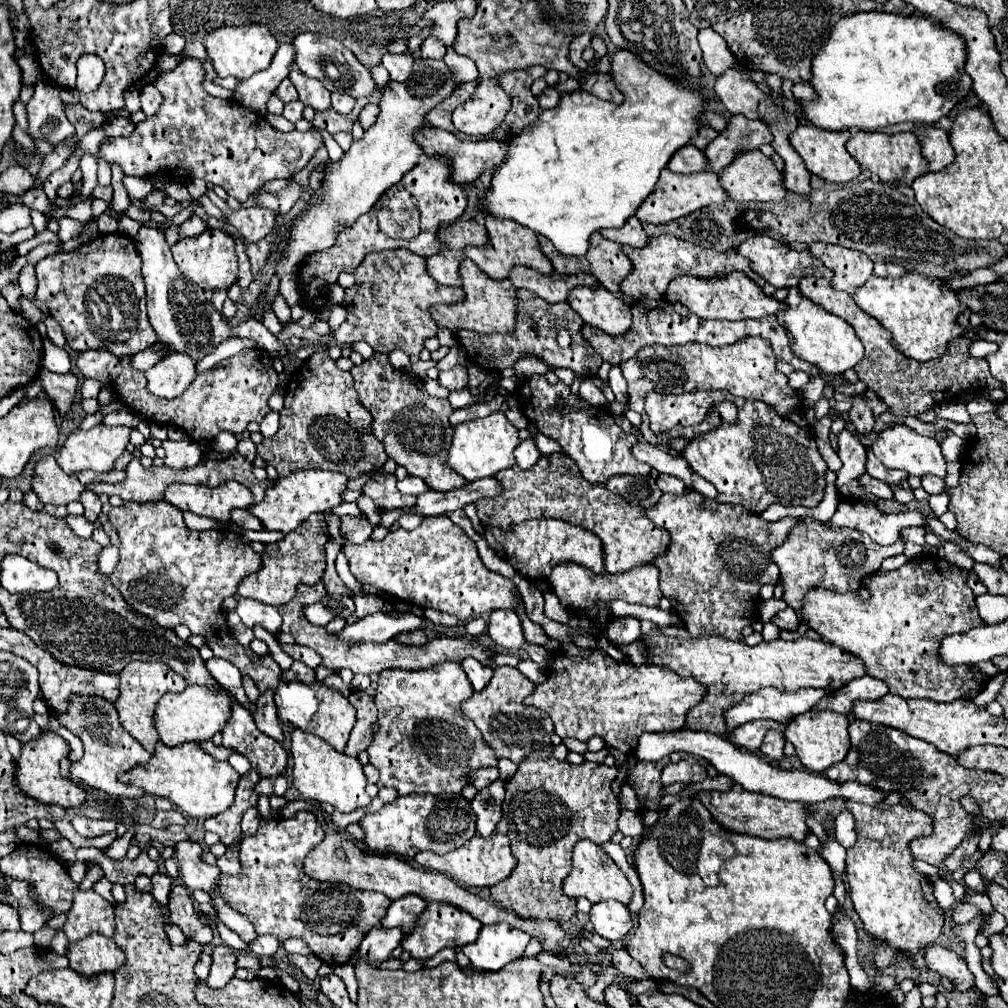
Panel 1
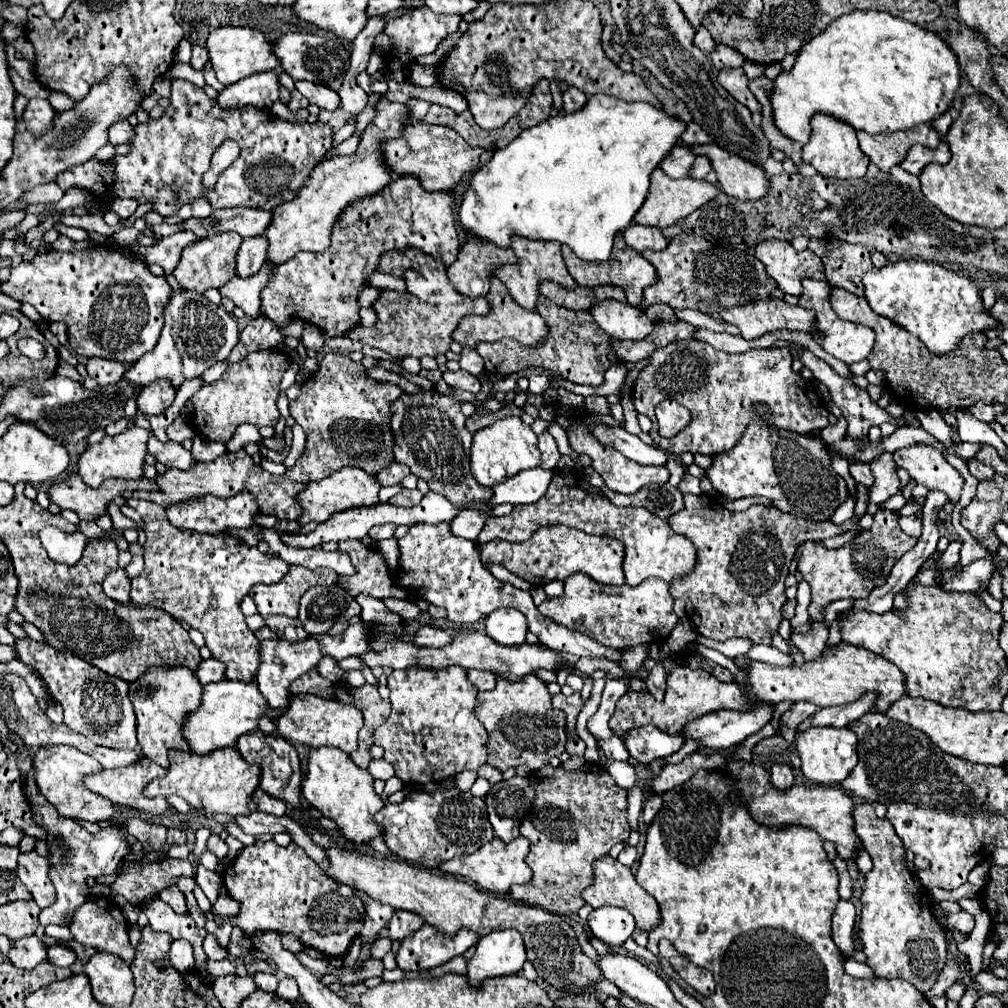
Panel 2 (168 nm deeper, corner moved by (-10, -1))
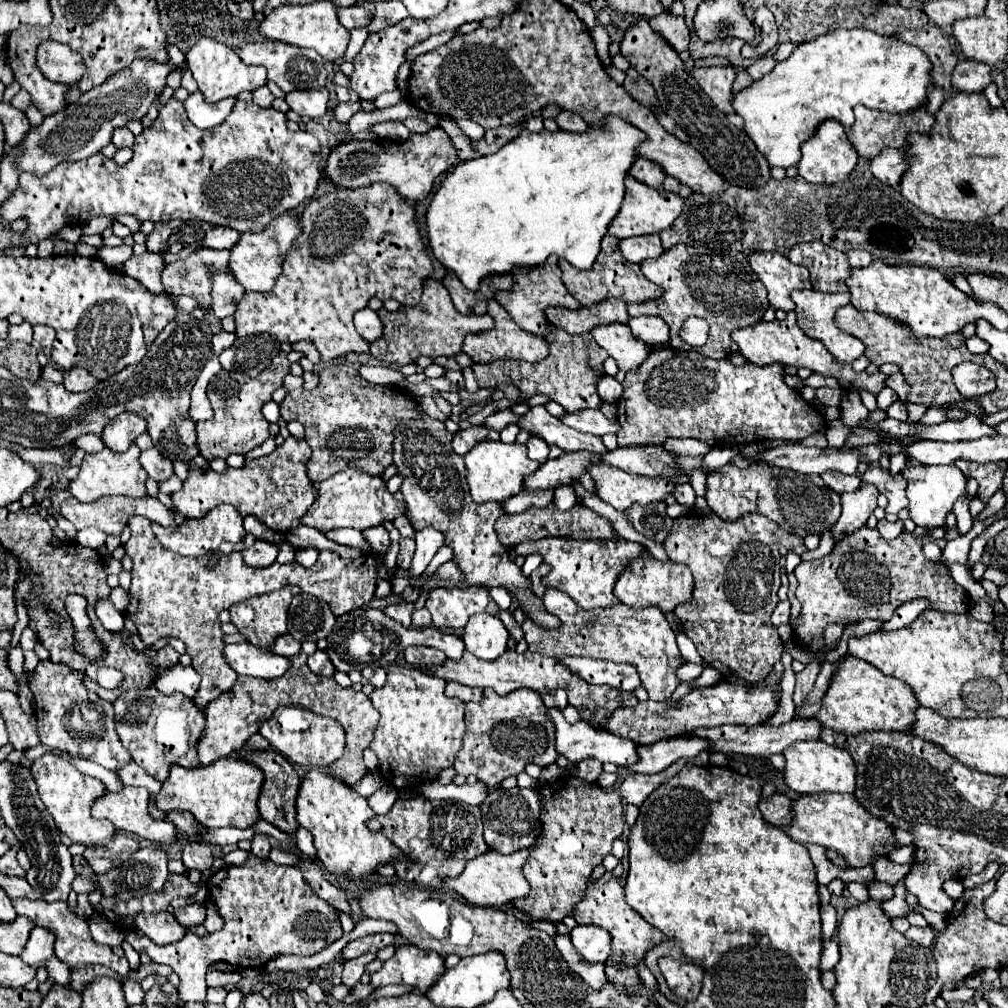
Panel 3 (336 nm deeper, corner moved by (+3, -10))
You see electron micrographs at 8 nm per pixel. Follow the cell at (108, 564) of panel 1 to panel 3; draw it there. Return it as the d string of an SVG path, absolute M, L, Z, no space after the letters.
M103 598L95 602L95 612L105 630L109 632L123 632L123 614L113 606L111 600Z

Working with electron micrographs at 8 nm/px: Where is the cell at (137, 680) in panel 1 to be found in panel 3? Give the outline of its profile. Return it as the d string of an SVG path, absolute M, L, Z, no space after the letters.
M159 694L159 698L151 698L151 702L153 704L143 704L141 698L137 698L135 702L127 702L123 696L117 698L113 704L115 722L117 722L117 734L123 746L129 750L131 758L153 778L163 782L169 774L171 764L181 764L185 768L193 768L199 764L195 754L195 744L197 744L197 736L203 732L205 716L195 706L193 700L181 694L173 694L165 698Z

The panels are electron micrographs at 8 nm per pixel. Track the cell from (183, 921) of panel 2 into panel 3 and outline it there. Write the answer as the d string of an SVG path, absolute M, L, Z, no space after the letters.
M249 854L241 866L223 866L207 878L209 898L215 902L225 926L219 932L199 938L185 934L175 944L155 944L139 930L127 930L125 940L153 962L167 964L179 976L177 994L181 1002L205 1002L205 974L209 964L227 962L237 968L263 968L277 954L311 956L343 936L339 912L321 900L307 884L299 868L281 866Z

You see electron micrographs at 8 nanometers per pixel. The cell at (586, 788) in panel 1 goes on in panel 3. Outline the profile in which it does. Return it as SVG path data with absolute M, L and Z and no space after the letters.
M567 776L567 786L541 784L539 800L543 812L541 834L529 848L523 876L531 884L531 892L525 898L517 898L511 906L533 920L561 922L573 914L575 904L583 898L587 878L593 868L611 852L611 844L623 832L623 802L619 792L603 792L597 784Z

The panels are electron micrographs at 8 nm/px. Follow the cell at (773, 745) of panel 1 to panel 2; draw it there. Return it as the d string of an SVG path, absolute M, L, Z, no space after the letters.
M788 763L772 765L772 769L770 769L770 783L776 783L774 787L788 789L788 787L792 787L792 781L794 781L794 777L792 777L792 769L790 769Z

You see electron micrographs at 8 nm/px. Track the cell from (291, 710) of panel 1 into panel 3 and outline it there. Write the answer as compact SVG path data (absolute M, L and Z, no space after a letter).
M281 706L275 710L271 720L267 720L261 728L259 734L267 738L267 742L289 762L301 764L301 766L317 766L317 768L327 768L331 762L339 760L345 750L345 730L339 722L317 716L311 710L303 710L301 706Z

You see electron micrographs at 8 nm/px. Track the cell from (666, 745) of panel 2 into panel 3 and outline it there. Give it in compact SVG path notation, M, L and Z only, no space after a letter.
M547 708L549 718L553 720L555 728L557 728L557 752L561 752L563 756L569 758L569 762L581 762L587 756L597 758L599 762L611 762L615 766L631 766L635 762L639 762L639 754L637 754L637 744L631 738L621 738L615 736L603 728L593 728L591 724L583 722L583 724L565 724L563 714L559 708Z

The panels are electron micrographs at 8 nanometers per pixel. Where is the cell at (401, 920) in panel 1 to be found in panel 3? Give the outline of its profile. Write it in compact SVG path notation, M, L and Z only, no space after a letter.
M371 934L371 936L363 936L363 938L357 938L353 942L349 942L345 948L343 948L343 958L345 960L351 960L355 956L361 956L365 952L377 952L385 946L391 946L395 942L395 936L393 934Z

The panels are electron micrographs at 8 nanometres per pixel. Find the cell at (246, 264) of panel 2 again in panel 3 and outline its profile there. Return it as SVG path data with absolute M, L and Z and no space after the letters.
M225 270L225 272L213 272L211 274L211 296L213 296L213 314L217 318L225 318L235 314L237 304L241 302L245 290L243 286L235 280L235 276Z

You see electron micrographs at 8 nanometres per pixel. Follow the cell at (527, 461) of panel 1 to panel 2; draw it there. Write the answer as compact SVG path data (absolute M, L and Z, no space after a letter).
M544 431L542 435L538 435L538 449L542 453L542 467L544 469L554 469L556 463L558 463L558 459L560 459L560 453L558 453L554 437L548 431Z

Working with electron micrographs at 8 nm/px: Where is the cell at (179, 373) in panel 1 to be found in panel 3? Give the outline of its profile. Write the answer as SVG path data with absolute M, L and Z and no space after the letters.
M123 412L123 414L115 416L105 426L101 438L103 438L103 442L105 442L107 448L111 448L115 452L123 452L145 430L147 430L147 420L141 414Z

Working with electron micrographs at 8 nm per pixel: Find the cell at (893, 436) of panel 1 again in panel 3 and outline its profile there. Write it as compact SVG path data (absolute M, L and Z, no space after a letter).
M905 466L901 476L907 480L907 498L909 498L909 516L917 526L939 528L945 526L945 514L953 508L955 500L965 494L965 476L955 466Z

